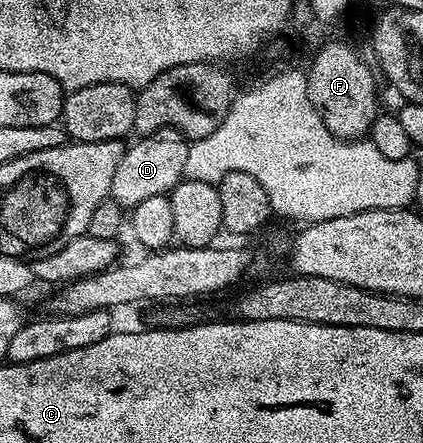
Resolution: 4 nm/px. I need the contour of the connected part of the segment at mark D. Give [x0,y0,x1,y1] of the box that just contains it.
[110,130,190,208]

